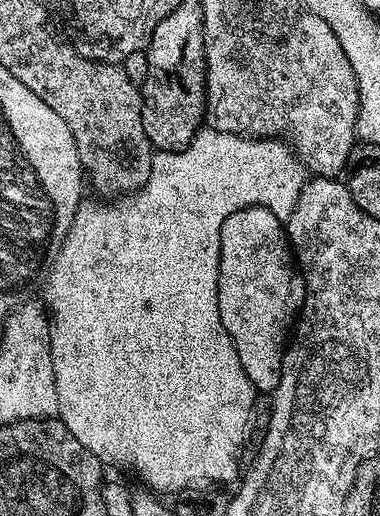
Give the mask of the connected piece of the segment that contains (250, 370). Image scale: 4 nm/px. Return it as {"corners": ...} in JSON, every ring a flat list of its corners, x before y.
{"corners":[[245,207,228,216,220,229,220,269,218,270,218,274,218,308,220,309,220,321,228,333,228,337,232,337,234,348,240,357,240,365,244,365,244,373,248,377,248,381,252,381,255,392,273,393,277,387,277,383,280,381,282,359,288,346,288,336,295,326,296,312,299,310,300,300,304,294,304,283,300,278,299,272,296,270,294,255,283,220,276,218,266,207]]}

